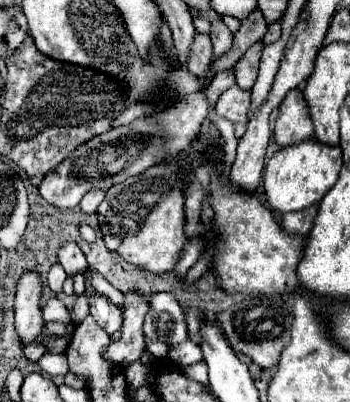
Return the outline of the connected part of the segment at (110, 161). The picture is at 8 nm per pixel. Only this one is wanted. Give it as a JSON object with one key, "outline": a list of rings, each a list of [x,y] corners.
{"outline":[[[228,70],[218,72],[206,92],[188,94],[182,102],[176,102],[174,108],[162,114],[138,118],[126,126],[112,128],[106,134],[90,138],[74,152],[70,152],[70,156],[66,156],[66,160],[62,160],[54,170],[44,174],[44,180],[38,184],[40,196],[56,208],[74,208],[78,206],[78,202],[86,192],[108,190],[110,186],[124,182],[126,178],[136,176],[146,168],[158,164],[162,158],[186,150],[194,142],[202,122],[208,116],[210,106],[216,104],[218,96],[232,84],[234,84],[234,72]]]}

